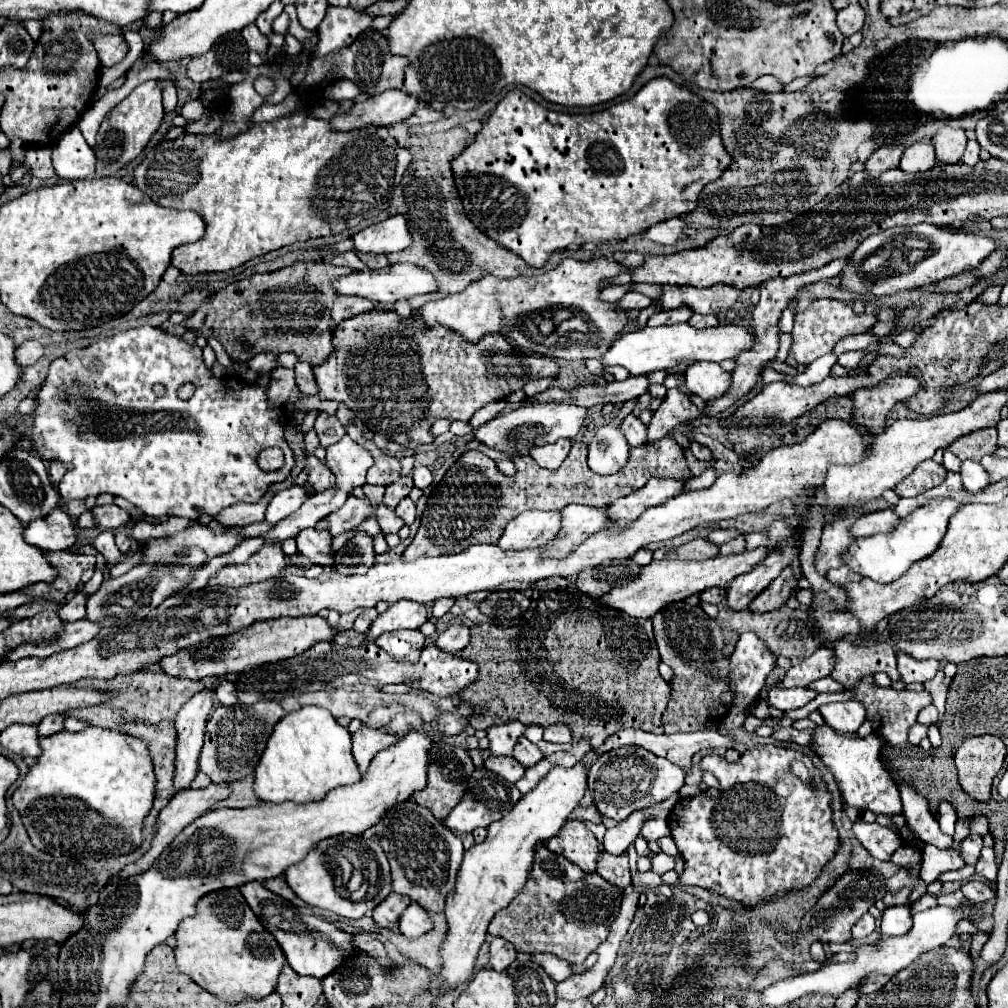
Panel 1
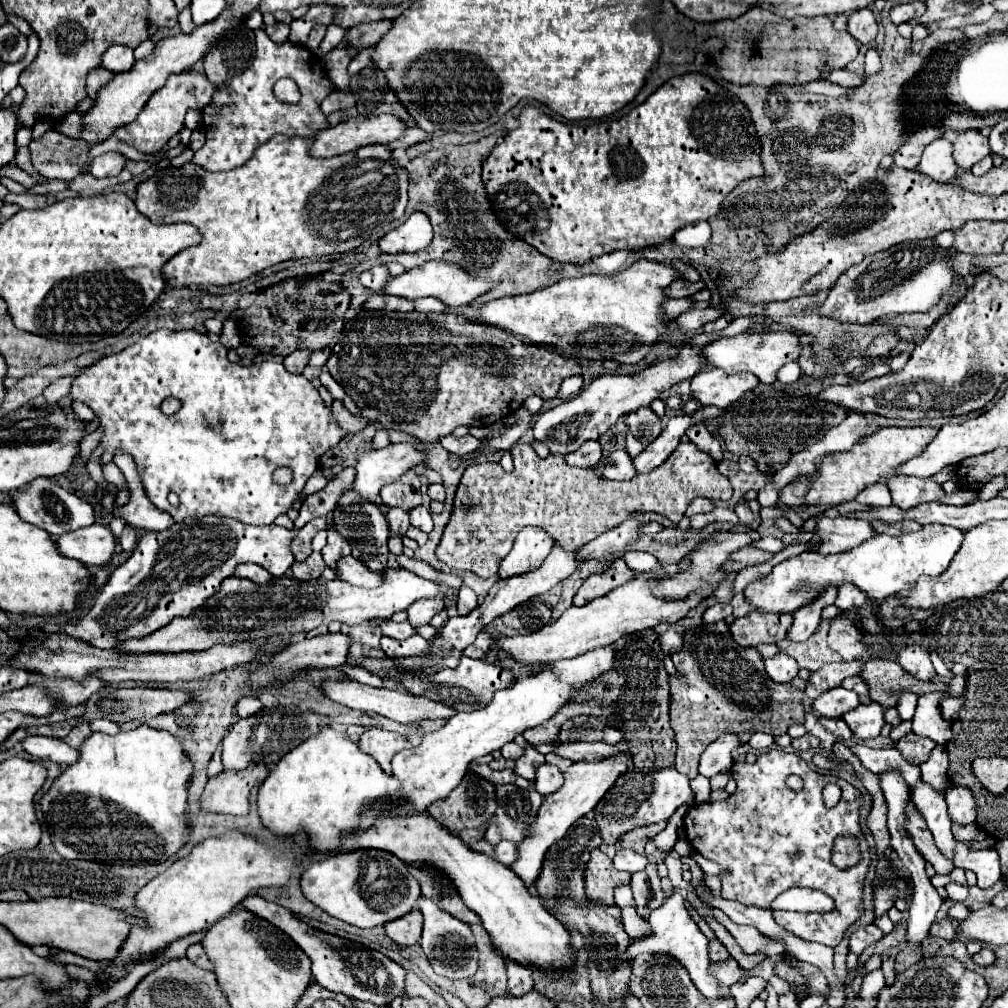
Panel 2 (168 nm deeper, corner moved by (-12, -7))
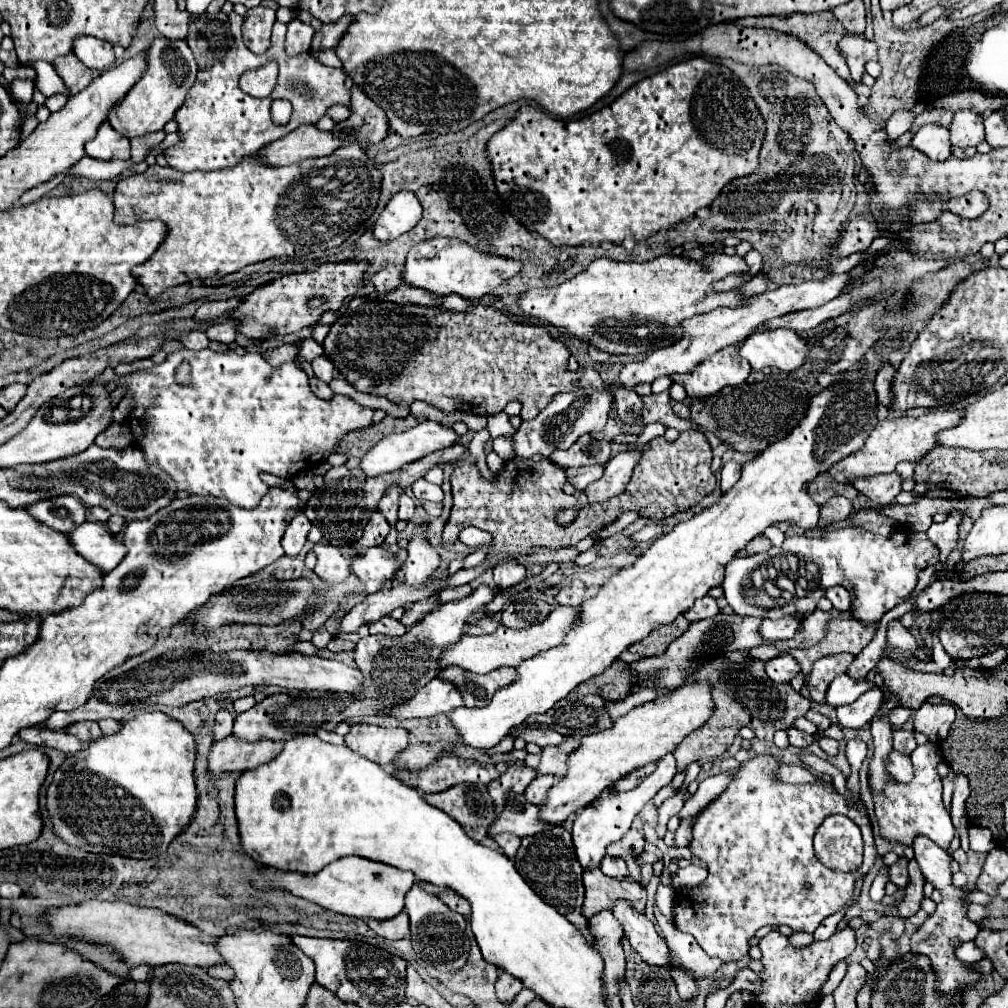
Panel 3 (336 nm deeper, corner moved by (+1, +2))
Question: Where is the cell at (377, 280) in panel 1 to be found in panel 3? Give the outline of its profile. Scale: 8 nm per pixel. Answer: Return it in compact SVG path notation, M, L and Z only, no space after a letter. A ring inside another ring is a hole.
M431 238L427 242L415 244L407 254L405 266L407 266L407 272L403 274L405 284L425 288L439 296L459 294L469 300L477 300L481 296L491 294L501 282L513 278L523 268L517 260L479 252L477 248L471 248L455 238Z

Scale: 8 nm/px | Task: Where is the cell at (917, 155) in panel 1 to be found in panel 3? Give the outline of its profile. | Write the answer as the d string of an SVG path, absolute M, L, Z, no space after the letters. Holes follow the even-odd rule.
M925 124L921 126L913 140L911 146L927 154L931 160L947 160L951 156L951 142L949 142L949 130L939 124Z

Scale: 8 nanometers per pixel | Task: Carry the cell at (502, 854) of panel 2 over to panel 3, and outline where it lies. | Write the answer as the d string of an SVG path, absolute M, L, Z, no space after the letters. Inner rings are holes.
M499 834L499 836L493 836L493 840L501 846L501 850L503 850L509 858L515 856L515 852L519 850L519 844L521 844L521 838L515 836L515 834Z

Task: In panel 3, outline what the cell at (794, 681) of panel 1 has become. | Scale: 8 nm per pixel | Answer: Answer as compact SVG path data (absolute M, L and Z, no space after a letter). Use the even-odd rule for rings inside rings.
M833 654L833 656L825 656L821 660L815 662L813 672L809 676L809 692L811 692L811 700L825 704L825 694L827 694L827 684L831 684L831 680L843 672L847 672L849 664L853 662L855 656L851 654Z

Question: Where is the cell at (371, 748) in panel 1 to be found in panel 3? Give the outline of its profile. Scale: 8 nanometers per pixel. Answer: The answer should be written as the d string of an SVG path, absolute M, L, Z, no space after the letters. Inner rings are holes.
M353 724L345 736L345 744L357 754L387 766L395 756L407 748L409 734L403 728L381 728L371 724Z

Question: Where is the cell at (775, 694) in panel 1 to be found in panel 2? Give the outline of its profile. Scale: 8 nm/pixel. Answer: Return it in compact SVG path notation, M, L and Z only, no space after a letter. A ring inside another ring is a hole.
M836 687L828 693L822 693L816 701L812 701L812 711L822 717L842 717L846 711L850 711L858 705L860 705L860 701L858 701L856 693Z

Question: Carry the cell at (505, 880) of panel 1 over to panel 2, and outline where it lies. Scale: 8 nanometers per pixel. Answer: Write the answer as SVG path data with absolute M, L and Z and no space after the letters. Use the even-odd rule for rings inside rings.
M624 751L618 757L602 759L602 761L594 761L594 763L578 761L572 767L568 767L568 771L564 773L564 785L556 793L550 793L548 797L544 797L540 811L532 823L532 829L528 829L528 837L524 841L516 843L518 857L510 865L510 869L524 881L526 887L530 887L530 885L534 885L534 881L538 881L548 849L568 833L568 829L572 827L572 823L576 819L580 819L588 811L592 811L596 807L596 803L604 797L604 793L614 785L616 777L628 769L628 757L630 757L630 753Z

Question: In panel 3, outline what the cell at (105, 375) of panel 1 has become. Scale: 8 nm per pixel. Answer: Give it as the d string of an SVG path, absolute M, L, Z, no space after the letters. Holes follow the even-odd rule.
M185 348L169 354L163 364L123 376L123 380L127 382L127 392L131 392L135 400L135 408L129 414L129 426L135 442L143 448L147 462L159 464L177 482L179 490L227 498L241 508L257 506L267 494L267 486L259 478L261 472L291 478L295 472L309 466L311 456L313 464L319 464L335 452L349 432L373 426L371 408L341 394L335 394L331 400L321 400L311 392L307 374L295 362L285 362L279 368L273 368L255 352L237 356L233 350L213 352L205 348L195 352ZM183 362L189 362L191 366L191 384L187 386L175 382L175 370Z

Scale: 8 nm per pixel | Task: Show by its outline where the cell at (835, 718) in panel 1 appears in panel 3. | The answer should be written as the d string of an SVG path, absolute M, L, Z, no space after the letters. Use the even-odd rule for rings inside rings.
M879 688L865 692L853 704L845 704L837 708L837 720L845 728L863 728L871 722L875 712L879 710L883 700L883 692Z

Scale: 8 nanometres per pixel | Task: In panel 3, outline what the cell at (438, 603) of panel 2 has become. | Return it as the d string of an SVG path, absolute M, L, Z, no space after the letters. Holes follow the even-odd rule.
M419 526L413 530L413 536L407 546L407 560L403 570L395 576L395 580L405 584L423 584L427 582L439 566L439 554L427 540L427 526Z

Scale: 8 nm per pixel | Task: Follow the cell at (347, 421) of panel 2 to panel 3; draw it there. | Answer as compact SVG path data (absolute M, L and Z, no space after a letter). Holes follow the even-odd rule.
M309 378L309 386L311 386L311 392L315 392L315 396L319 396L319 398L323 398L323 400L329 400L331 396L333 396L333 392L331 392L331 388L323 382L323 380L319 380L319 378Z

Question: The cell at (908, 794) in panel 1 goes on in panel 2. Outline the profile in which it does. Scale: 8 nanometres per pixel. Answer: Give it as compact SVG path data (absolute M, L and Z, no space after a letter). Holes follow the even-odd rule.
M854 745L852 751L858 755L858 759L864 763L864 767L872 773L886 773L886 771L896 771L900 775L904 775L908 789L912 789L912 785L916 785L916 781L920 781L920 767L906 761L902 757L902 753L896 747L890 749L870 749L864 745Z

